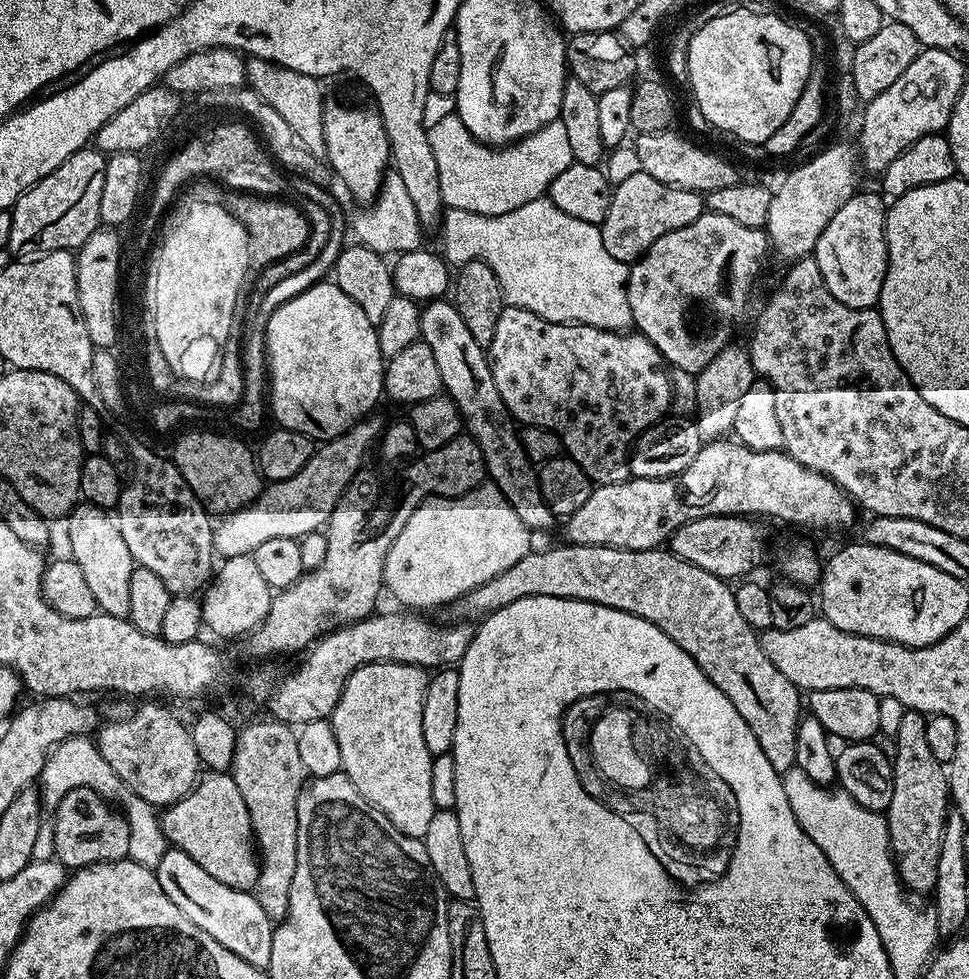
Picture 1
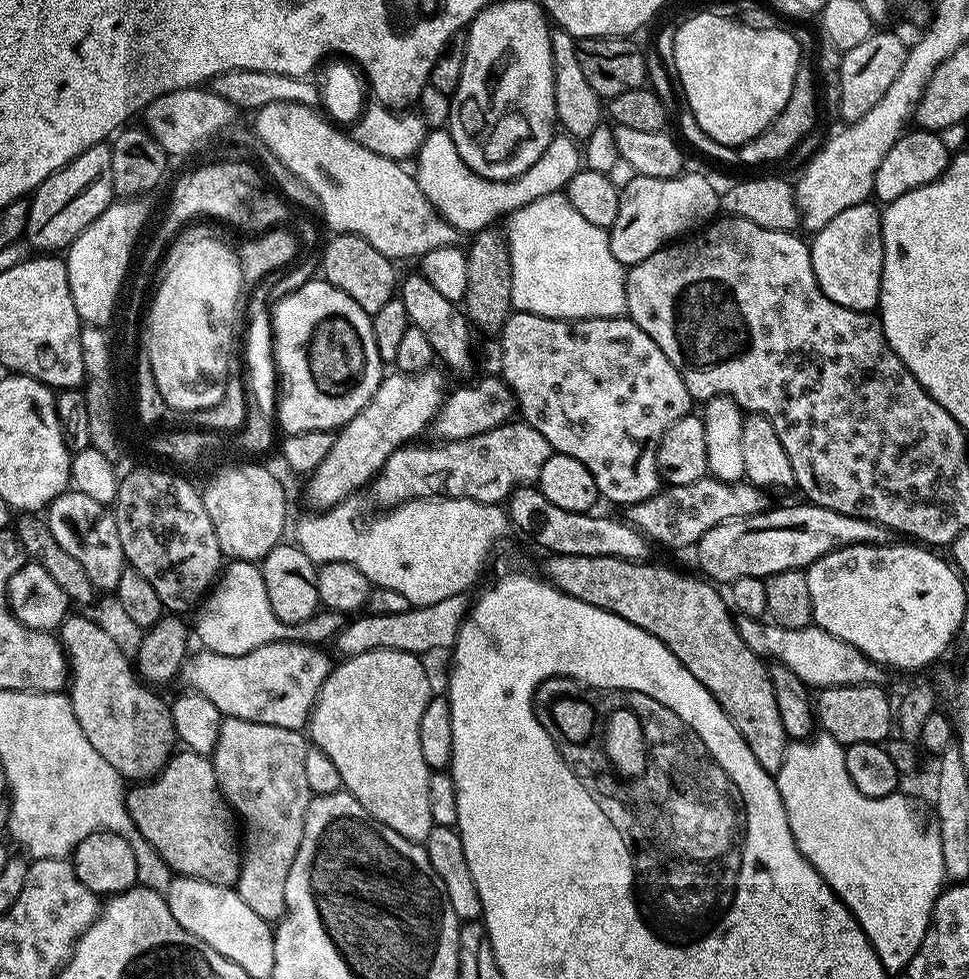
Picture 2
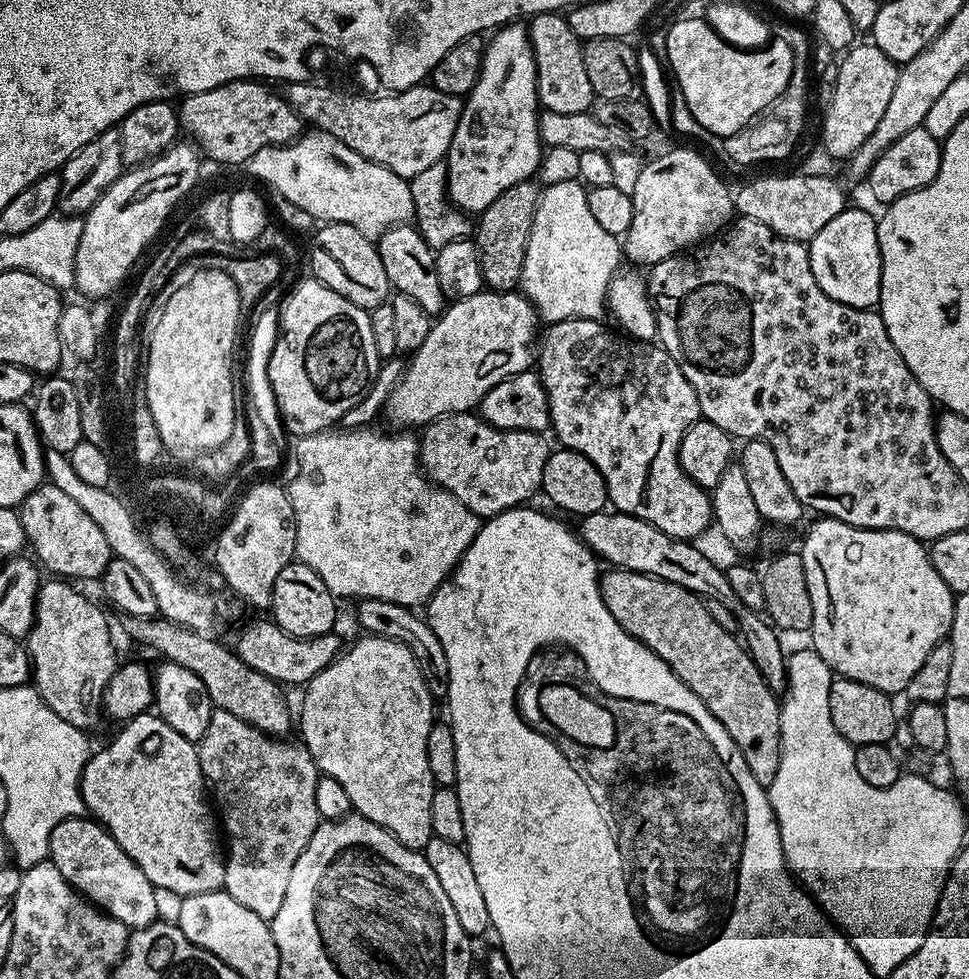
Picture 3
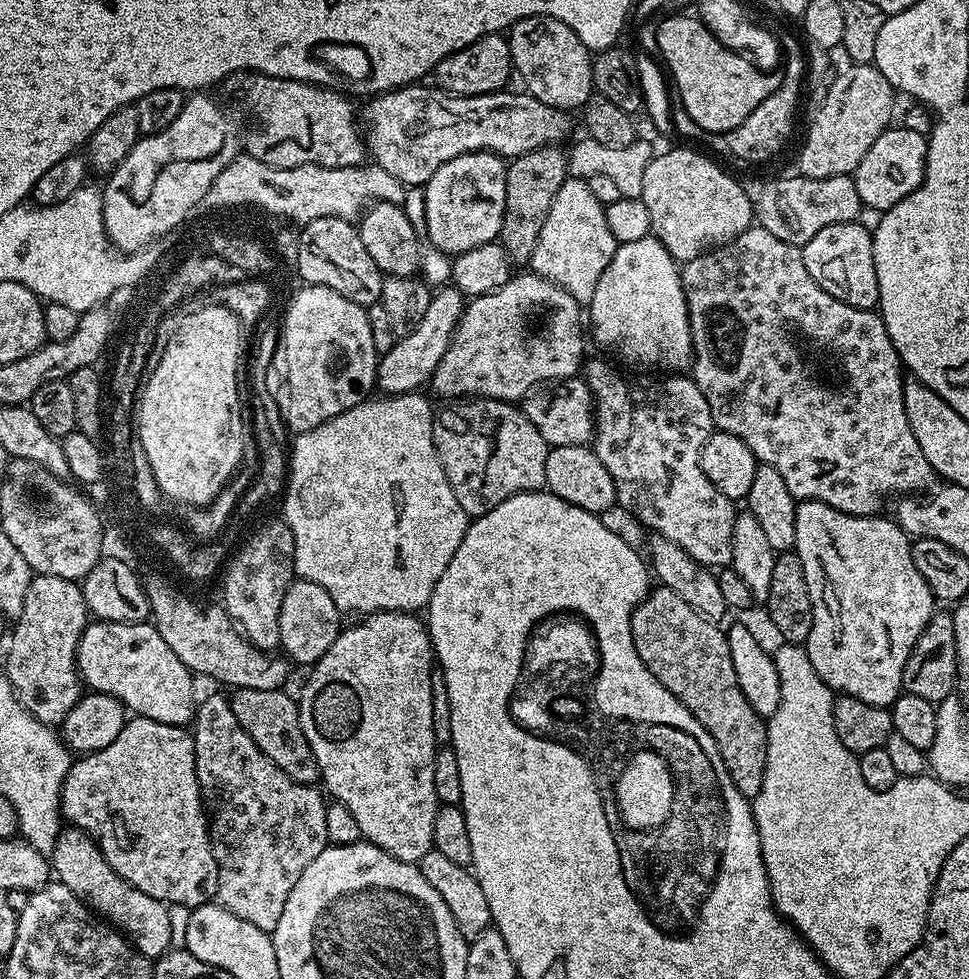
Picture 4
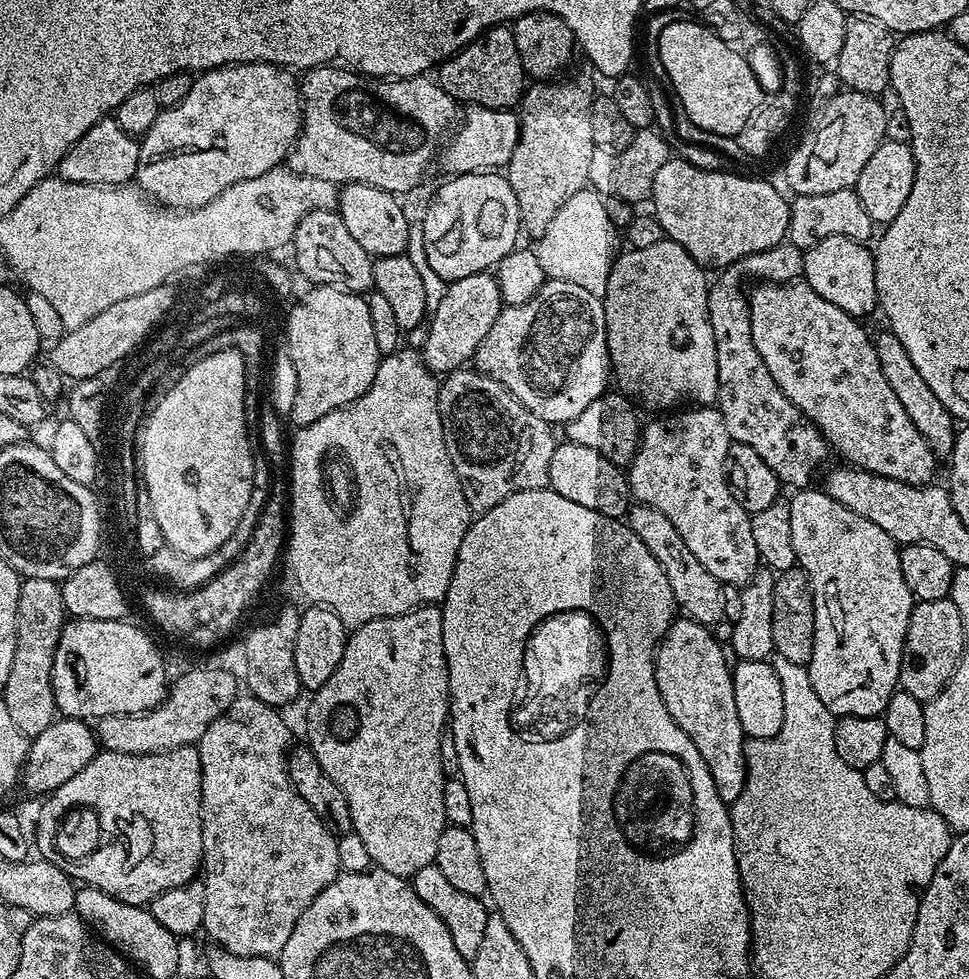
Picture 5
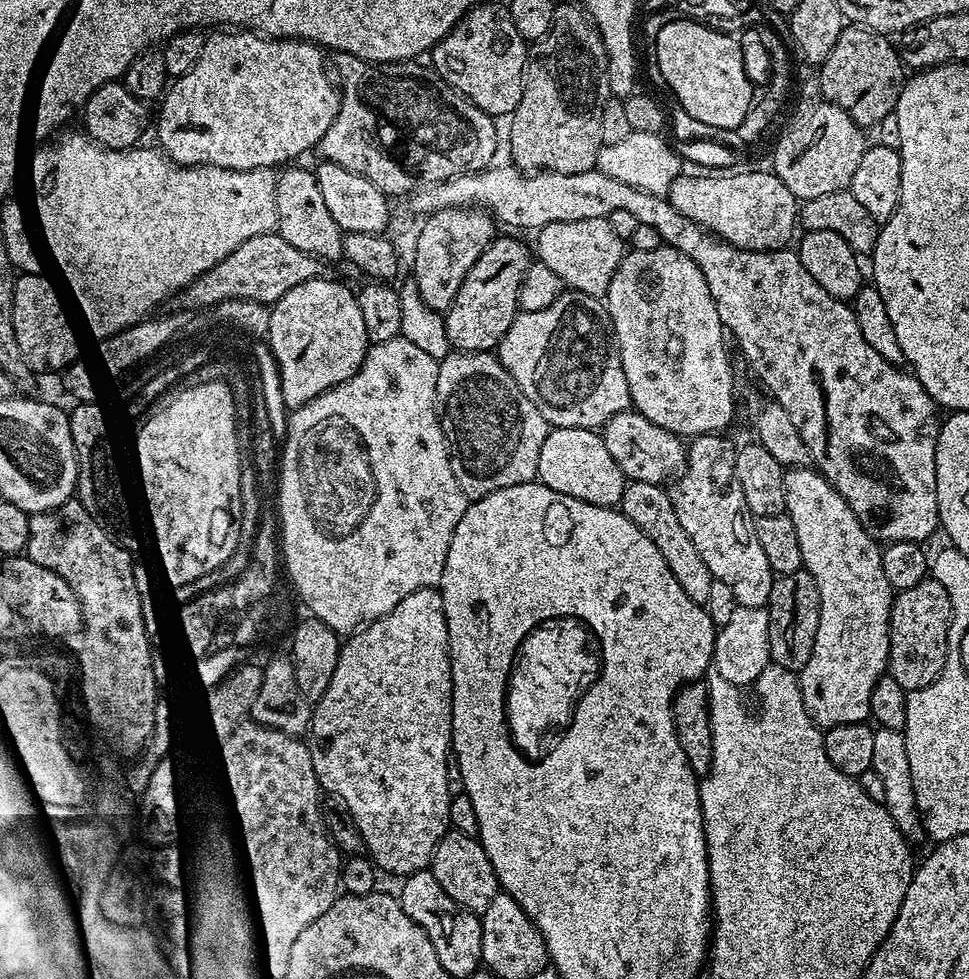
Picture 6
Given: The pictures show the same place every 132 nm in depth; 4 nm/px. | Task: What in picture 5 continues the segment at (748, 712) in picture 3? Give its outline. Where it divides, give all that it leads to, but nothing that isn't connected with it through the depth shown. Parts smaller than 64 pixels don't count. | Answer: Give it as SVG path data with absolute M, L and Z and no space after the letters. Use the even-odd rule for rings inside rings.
M673 619L654 648L652 665L654 678L658 682L658 694L666 710L670 710L670 718L674 718L674 722L690 738L690 742L698 746L698 754L702 754L702 762L706 762L718 794L724 799L725 804L731 806L744 789L748 773L746 735L738 720L737 703L734 702L730 661L724 657L724 648L716 641L716 636L712 632L715 631L709 625L700 624L696 620Z

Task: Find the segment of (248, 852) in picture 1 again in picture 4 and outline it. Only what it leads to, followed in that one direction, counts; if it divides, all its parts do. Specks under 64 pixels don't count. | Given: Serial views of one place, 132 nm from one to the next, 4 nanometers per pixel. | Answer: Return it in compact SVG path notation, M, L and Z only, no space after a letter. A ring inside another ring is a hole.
M133 715L110 746L73 759L72 768L64 779L62 794L70 798L70 794L80 790L78 794L86 796L86 806L92 808L86 812L104 814L102 820L106 822L106 792L98 790L104 786L110 786L110 866L113 870L123 880L142 890L142 894L150 894L150 898L158 898L169 905L181 904L194 909L213 903L218 890L218 862L214 858L210 825L196 777L191 731L184 726L163 724L145 716ZM88 798L94 802L88 804Z

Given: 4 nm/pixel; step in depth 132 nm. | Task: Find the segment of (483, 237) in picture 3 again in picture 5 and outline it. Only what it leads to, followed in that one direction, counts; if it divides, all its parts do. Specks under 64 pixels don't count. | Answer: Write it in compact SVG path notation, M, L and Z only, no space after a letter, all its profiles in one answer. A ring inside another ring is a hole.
M552 78L525 87L518 101L520 136L506 166L514 198L518 198L520 227L539 238L550 218L581 188L588 184L590 158L597 146L590 134L590 106L593 93L576 80Z

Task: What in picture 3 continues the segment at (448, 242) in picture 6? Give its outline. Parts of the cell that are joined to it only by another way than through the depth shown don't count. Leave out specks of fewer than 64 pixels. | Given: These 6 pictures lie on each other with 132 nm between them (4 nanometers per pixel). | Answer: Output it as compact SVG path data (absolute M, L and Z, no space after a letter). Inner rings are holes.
M523 23L505 24L491 33L484 45L484 57L478 74L478 82L463 97L458 126L448 147L448 198L459 211L479 214L510 186L537 175L542 159L540 138L540 99L536 93L536 63L530 46L528 29Z

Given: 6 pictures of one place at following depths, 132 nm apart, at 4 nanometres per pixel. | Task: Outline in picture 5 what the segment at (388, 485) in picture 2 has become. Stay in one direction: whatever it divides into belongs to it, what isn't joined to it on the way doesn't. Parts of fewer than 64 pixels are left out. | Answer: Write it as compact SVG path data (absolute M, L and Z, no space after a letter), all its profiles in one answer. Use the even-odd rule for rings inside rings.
M465 366L447 373L440 380L436 401L442 418L446 450L450 454L450 462L454 462L454 474L458 474L458 482L462 482L462 494L466 494L466 502L473 513L487 512L511 492L548 487L550 454L557 445L557 441L552 440L553 425L526 410L526 406L522 406L522 402L518 402L506 386L475 367Z

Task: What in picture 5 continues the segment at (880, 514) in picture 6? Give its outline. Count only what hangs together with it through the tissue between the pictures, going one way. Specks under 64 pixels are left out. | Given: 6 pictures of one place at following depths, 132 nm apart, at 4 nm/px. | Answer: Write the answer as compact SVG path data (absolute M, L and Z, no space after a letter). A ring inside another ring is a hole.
M803 279L783 282L760 282L753 292L747 293L748 317L754 346L766 362L766 370L774 382L798 406L807 420L812 421L833 449L841 452L849 465L865 468L867 472L882 474L888 478L902 480L907 484L924 486L933 479L938 458L930 450L926 438L918 434L918 426L910 422L902 402L890 390L882 366L878 366L878 354L872 345L872 336L863 328L857 317L838 310L834 302L826 302Z

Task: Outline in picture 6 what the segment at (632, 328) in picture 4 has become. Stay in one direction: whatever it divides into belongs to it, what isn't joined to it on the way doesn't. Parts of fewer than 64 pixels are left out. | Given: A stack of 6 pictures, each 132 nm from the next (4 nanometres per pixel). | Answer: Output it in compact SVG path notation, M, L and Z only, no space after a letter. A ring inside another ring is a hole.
M661 246L654 250L629 251L620 260L610 290L606 307L612 319L612 335L622 374L627 403L647 420L668 426L672 416L677 416L684 426L716 426L727 417L728 394L724 346L726 329L718 318L710 286L702 278L702 270L686 254L676 248Z

